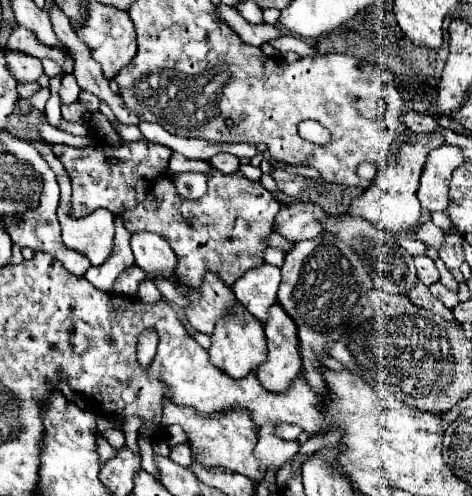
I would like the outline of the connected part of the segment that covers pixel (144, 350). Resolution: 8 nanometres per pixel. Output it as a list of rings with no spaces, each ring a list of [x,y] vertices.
[[[154,330],[142,332],[142,336],[140,336],[140,340],[138,340],[138,362],[140,362],[144,368],[152,362],[154,354],[156,354],[156,344],[158,344],[158,336],[156,336]]]

